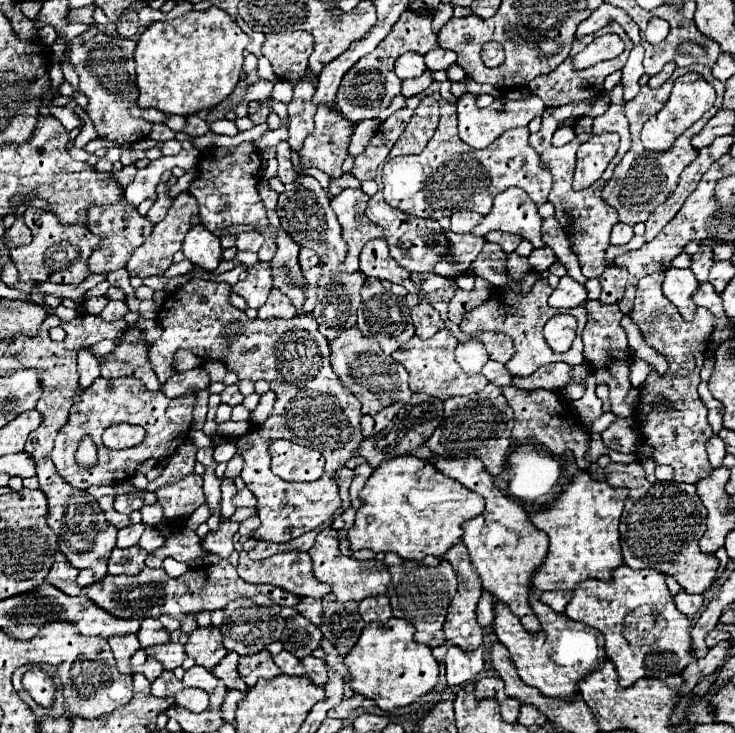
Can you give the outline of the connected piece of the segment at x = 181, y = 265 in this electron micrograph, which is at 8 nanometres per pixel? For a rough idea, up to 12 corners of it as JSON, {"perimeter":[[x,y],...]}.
{"perimeter":[[188,259],[173,263],[162,277],[171,278],[184,275],[193,264]]}

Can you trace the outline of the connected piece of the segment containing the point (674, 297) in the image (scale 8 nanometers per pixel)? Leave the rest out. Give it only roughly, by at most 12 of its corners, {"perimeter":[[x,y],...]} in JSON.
{"perimeter":[[691,269],[665,271],[663,293],[693,321],[699,281]]}

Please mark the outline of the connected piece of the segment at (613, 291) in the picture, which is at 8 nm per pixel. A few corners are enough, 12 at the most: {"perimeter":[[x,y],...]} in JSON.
{"perimeter":[[607,265],[599,277],[601,303],[619,303],[627,269]]}

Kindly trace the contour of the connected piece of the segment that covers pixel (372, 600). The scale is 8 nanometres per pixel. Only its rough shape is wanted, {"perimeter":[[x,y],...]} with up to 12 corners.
{"perimeter":[[369,597],[359,605],[365,623],[385,623],[387,597]]}

